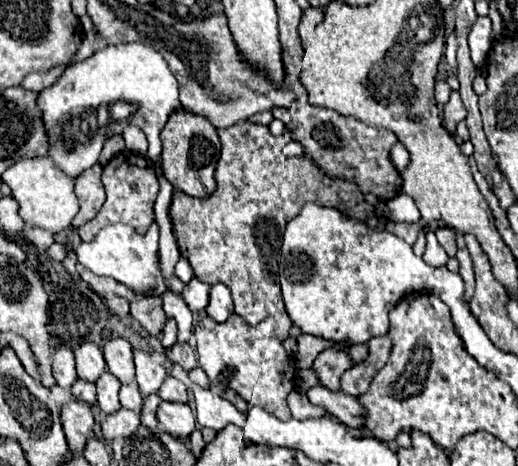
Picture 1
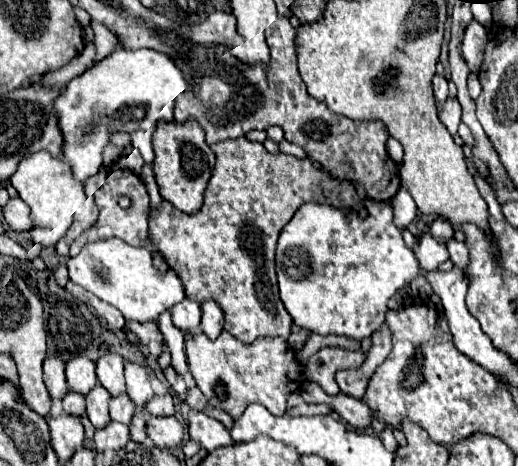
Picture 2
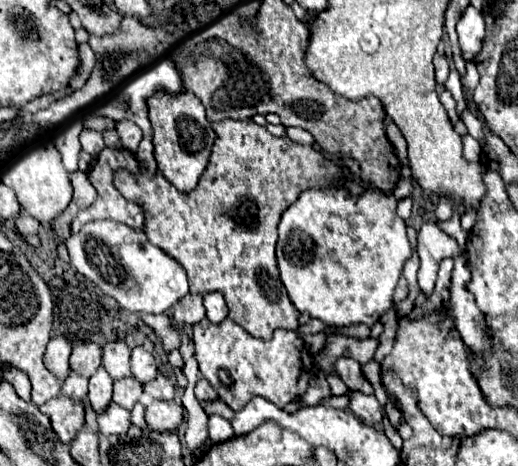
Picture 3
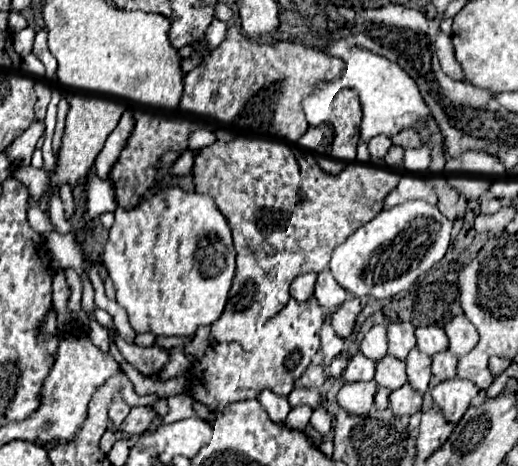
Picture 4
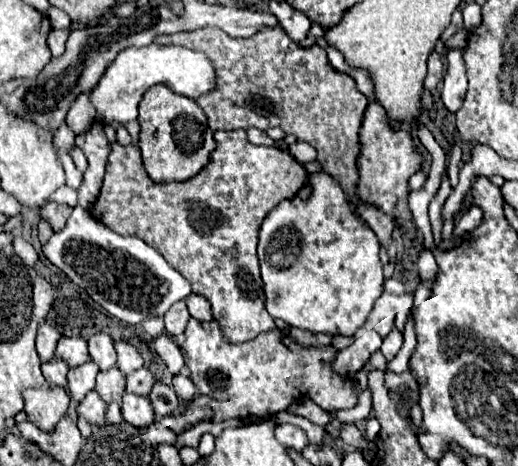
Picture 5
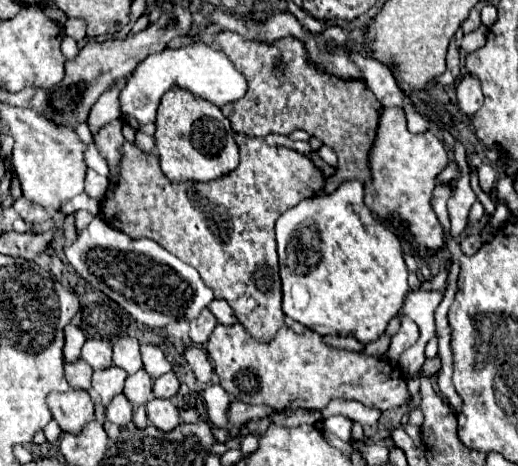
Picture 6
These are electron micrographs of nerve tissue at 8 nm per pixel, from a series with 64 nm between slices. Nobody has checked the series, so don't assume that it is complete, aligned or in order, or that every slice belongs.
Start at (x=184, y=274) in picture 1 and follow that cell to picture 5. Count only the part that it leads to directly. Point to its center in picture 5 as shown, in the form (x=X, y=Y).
(x=124, y=276)

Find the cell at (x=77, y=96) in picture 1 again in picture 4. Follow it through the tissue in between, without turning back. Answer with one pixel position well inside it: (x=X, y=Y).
(x=391, y=100)

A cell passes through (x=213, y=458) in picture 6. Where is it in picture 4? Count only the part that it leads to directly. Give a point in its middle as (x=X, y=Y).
(x=321, y=420)

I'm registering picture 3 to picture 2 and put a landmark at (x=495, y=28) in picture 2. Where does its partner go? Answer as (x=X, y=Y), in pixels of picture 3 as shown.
(x=493, y=9)

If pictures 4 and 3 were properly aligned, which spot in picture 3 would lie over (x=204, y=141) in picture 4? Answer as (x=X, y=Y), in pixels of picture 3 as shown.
(x=305, y=140)

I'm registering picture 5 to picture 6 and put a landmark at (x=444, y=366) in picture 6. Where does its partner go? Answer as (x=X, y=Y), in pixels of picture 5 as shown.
(x=403, y=375)

